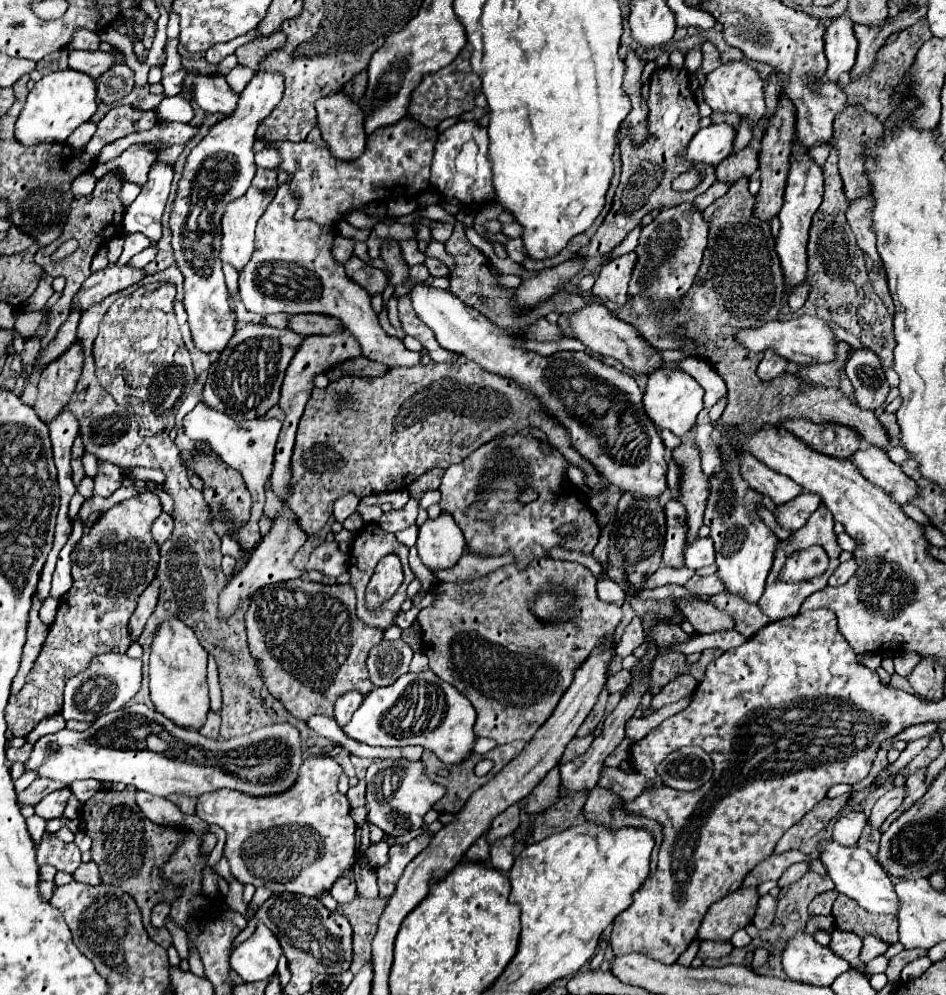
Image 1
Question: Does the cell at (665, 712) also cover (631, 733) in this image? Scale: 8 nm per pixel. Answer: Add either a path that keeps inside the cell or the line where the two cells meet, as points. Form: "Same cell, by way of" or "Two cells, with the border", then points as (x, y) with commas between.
Same cell, by way of (648, 724)

